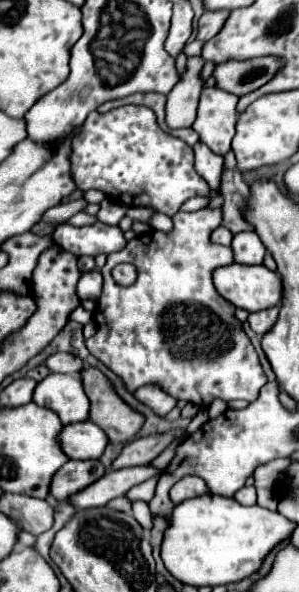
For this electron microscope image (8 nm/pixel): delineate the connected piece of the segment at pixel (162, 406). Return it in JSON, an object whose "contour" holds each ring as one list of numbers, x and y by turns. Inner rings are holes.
{"contour":[[153,383,139,387,135,391,135,397,141,403,149,405,157,415,167,415,175,407,175,403,177,403,167,391,163,391,159,385,153,385]]}

